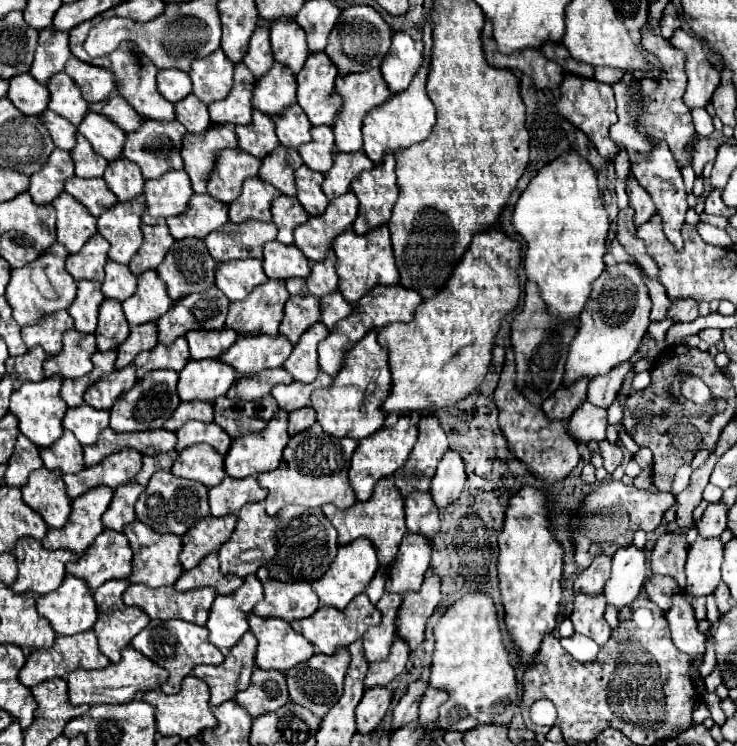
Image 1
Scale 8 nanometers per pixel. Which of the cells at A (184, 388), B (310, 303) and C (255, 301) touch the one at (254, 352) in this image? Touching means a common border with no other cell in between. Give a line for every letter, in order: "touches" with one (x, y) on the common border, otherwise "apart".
A: touches (230, 365)
B: touches (286, 338)
C: touches (258, 334)

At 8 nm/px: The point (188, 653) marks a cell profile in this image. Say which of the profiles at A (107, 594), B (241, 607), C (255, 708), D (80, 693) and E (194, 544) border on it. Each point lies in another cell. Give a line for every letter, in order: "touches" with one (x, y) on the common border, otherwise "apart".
A: touches (139, 631)
B: touches (210, 640)
C: apart
D: touches (153, 662)
E: apart

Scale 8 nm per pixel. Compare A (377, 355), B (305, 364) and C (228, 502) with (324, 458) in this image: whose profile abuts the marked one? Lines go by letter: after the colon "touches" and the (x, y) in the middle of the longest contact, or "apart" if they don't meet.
A: touches (333, 435)
B: apart
C: touches (262, 487)

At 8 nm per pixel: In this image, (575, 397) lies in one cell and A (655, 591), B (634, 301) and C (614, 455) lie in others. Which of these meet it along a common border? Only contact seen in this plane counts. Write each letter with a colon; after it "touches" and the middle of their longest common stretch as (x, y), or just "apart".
A: apart
B: touches (574, 384)
C: apart

